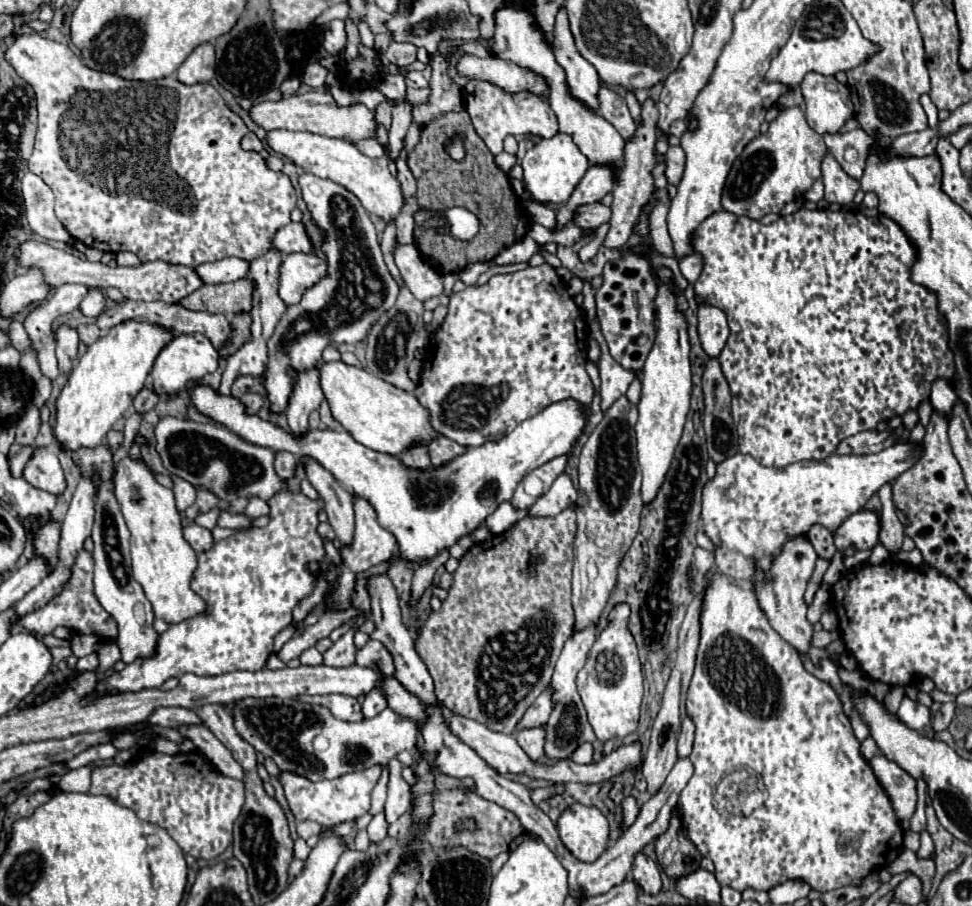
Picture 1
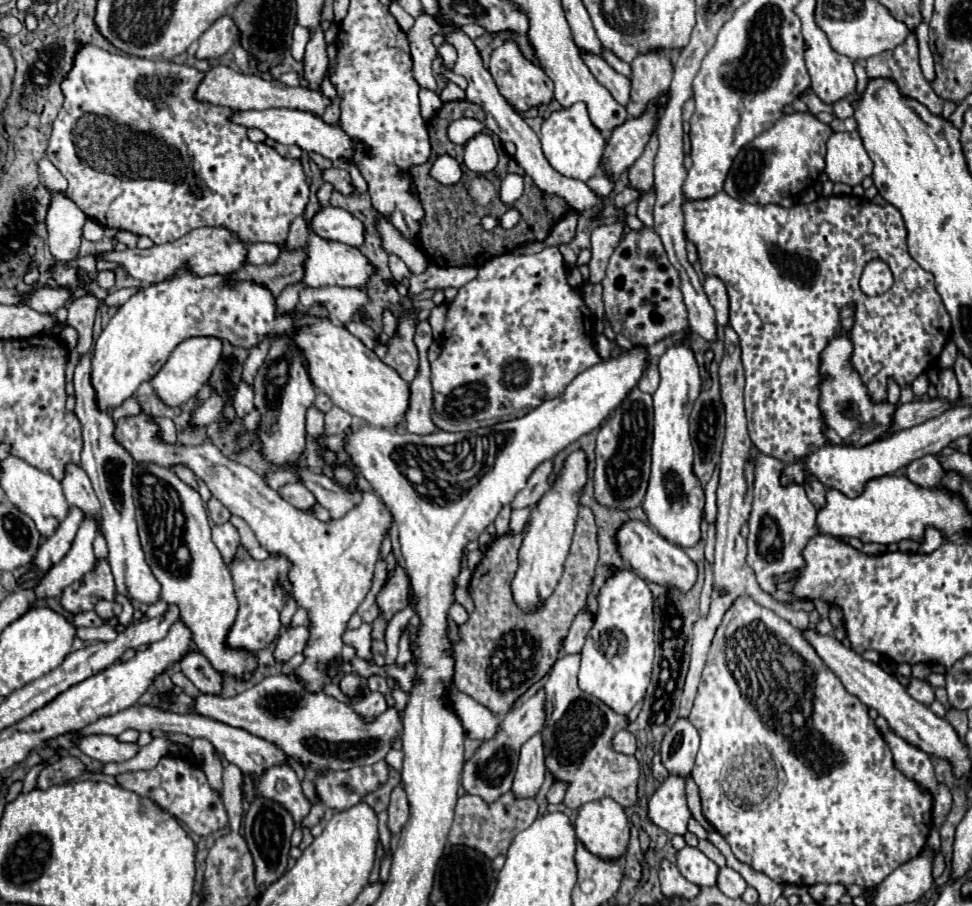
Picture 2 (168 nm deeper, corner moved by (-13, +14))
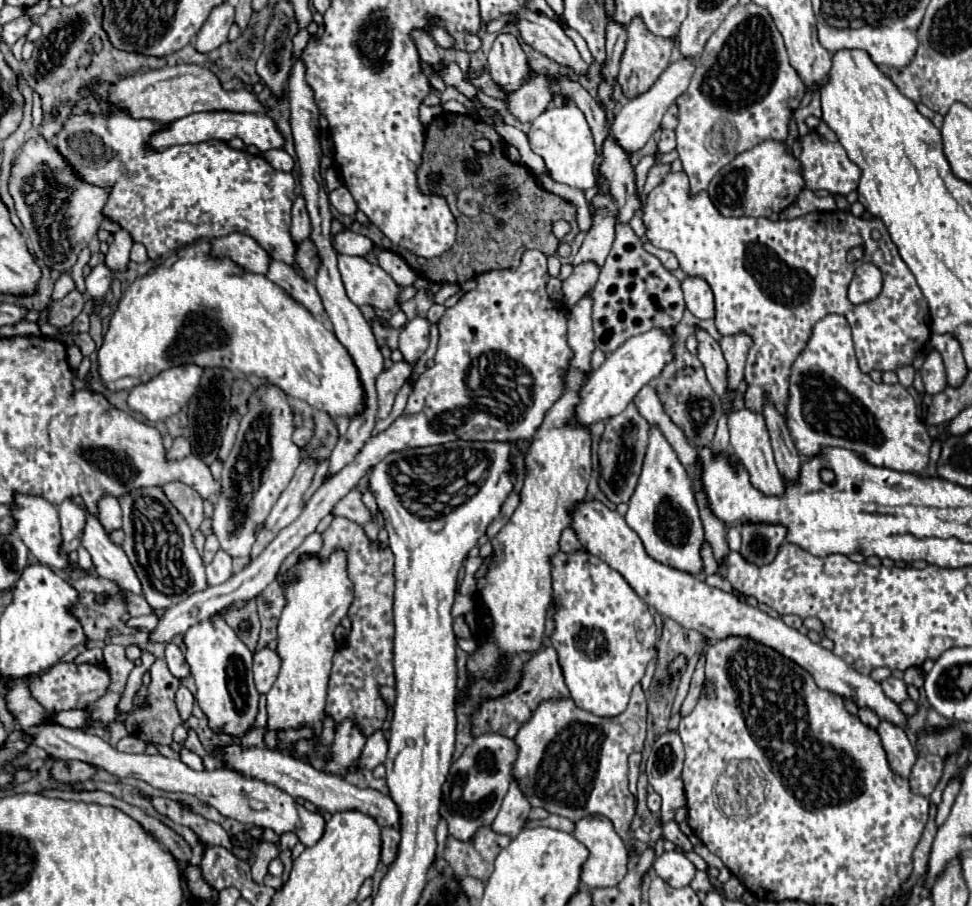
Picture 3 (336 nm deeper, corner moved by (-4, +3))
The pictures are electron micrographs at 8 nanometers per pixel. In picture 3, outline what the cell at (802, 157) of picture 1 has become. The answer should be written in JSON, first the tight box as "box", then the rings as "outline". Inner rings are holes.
{"box":[709,141,805,217],"outline":[[[763,141],[753,149],[737,155],[727,167],[723,167],[709,183],[709,197],[713,205],[725,217],[769,217],[781,213],[795,203],[797,195],[805,187],[803,167],[797,157],[793,157],[783,141]]]}

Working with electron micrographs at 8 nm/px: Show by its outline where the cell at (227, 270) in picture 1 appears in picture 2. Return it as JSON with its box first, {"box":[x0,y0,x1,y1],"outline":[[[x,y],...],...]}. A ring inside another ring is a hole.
{"box":[248,244,280,264],"outline":[[[248,244],[248,264],[274,264],[280,254],[280,246],[276,244]]]}

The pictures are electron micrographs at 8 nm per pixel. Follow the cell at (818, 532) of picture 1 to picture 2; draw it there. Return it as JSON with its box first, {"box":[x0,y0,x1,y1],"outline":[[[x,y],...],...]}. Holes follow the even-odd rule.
{"box":[804,476,826,508],"outline":[[[808,476],[808,478],[804,480],[804,488],[806,488],[806,494],[808,494],[810,502],[812,502],[816,508],[824,506],[824,492],[826,492],[826,488],[824,488],[824,484],[820,484],[820,480],[816,480],[814,476]]]}

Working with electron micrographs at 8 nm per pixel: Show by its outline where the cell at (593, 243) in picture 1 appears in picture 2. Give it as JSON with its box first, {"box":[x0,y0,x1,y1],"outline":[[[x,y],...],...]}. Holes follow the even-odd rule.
{"box":[614,184,640,208],"outline":[[[624,184],[624,188],[616,190],[614,204],[616,204],[618,208],[624,208],[626,204],[630,204],[630,202],[634,202],[634,200],[638,200],[638,198],[640,198],[640,190],[638,190],[638,188],[634,188],[634,186]]]}

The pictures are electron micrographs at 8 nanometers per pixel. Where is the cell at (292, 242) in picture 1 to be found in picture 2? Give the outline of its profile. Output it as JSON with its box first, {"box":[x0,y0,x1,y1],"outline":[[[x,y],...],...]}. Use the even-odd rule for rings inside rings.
{"box":[312,206,364,246],"outline":[[[334,206],[322,208],[312,220],[312,230],[326,240],[344,242],[350,246],[364,244],[364,224],[342,208]]]}

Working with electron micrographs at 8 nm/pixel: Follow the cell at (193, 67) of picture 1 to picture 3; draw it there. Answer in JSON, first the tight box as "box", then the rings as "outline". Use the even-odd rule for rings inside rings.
{"box":[195,3,235,53],"outline":[[[229,3],[215,7],[211,11],[209,19],[205,21],[205,25],[201,27],[201,31],[197,33],[195,49],[199,53],[209,53],[209,51],[217,49],[219,45],[223,45],[227,41],[229,27],[233,25],[233,15],[235,15],[235,9]]]}

